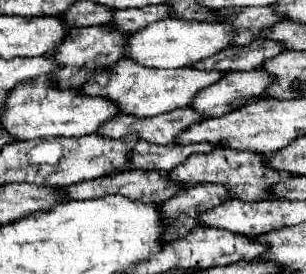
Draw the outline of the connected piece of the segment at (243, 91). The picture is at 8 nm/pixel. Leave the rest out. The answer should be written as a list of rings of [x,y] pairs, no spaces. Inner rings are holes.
[[[260,68],[250,72],[226,72],[220,82],[214,82],[212,86],[200,90],[190,106],[204,118],[222,116],[246,104],[246,100],[262,96],[270,82],[272,76]]]

